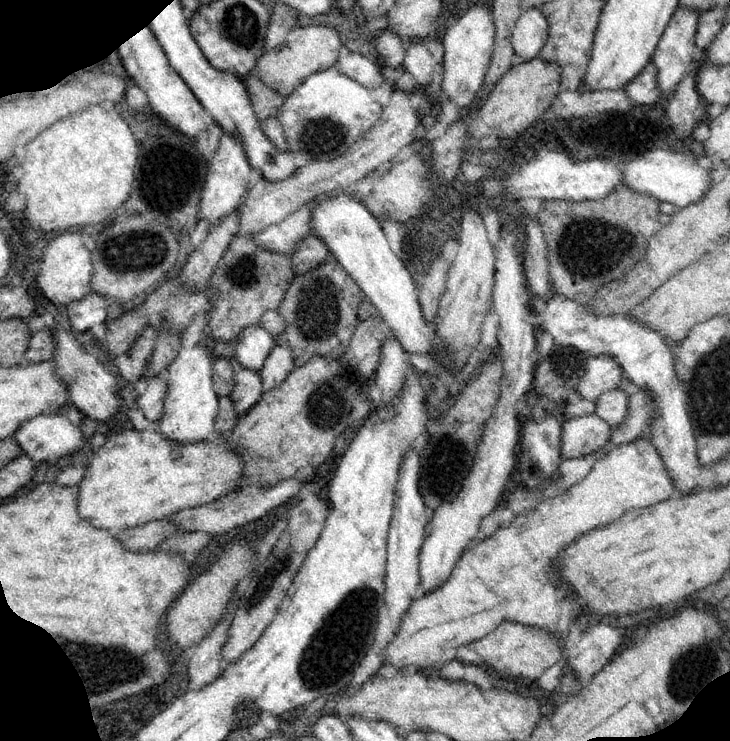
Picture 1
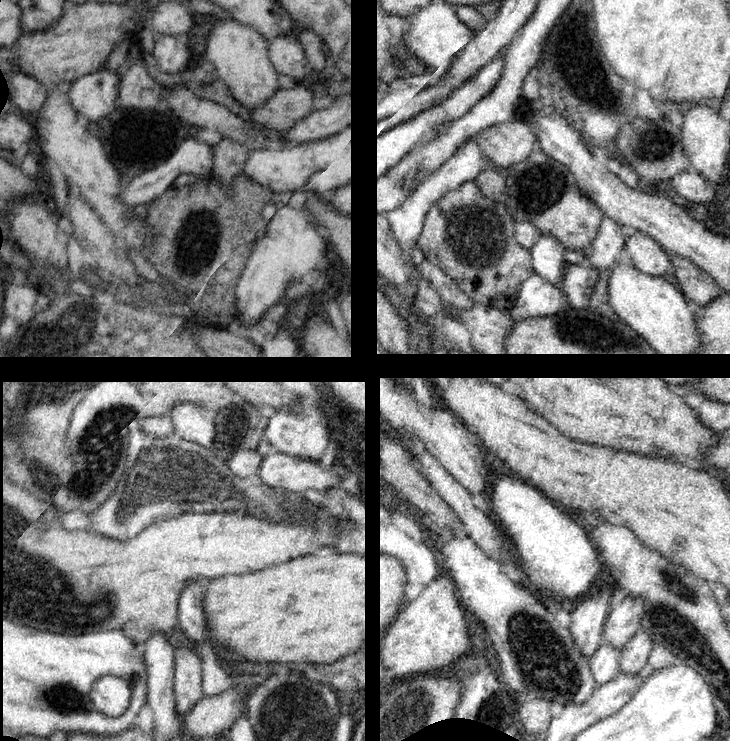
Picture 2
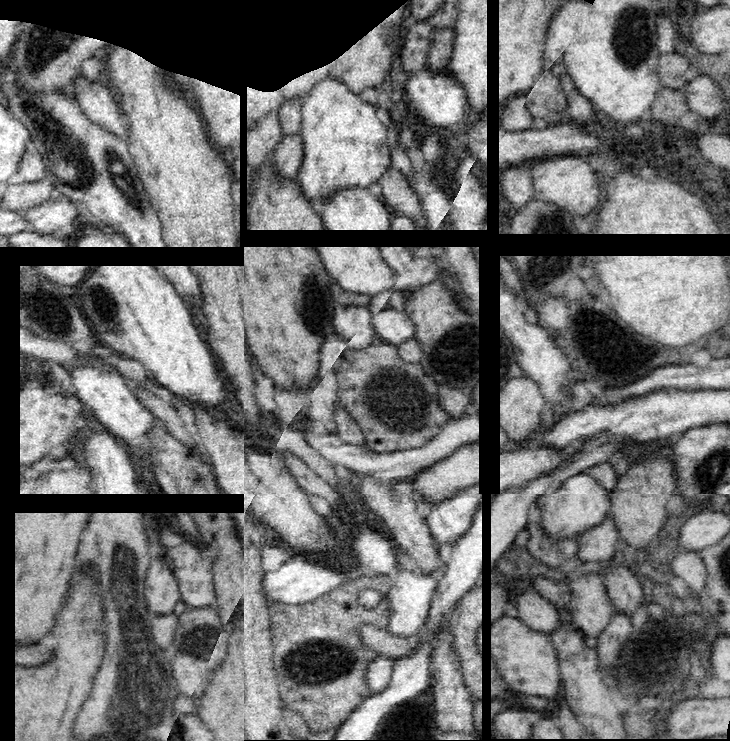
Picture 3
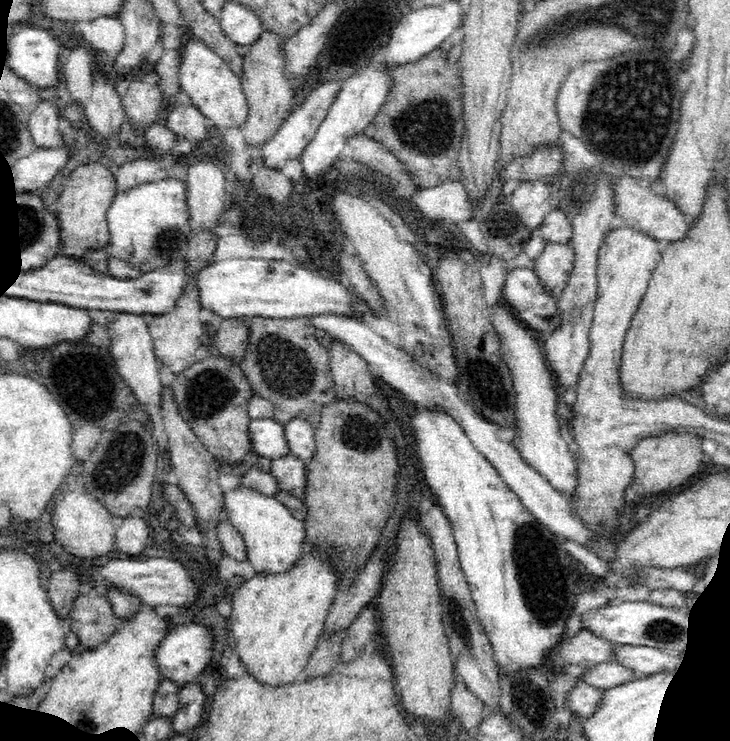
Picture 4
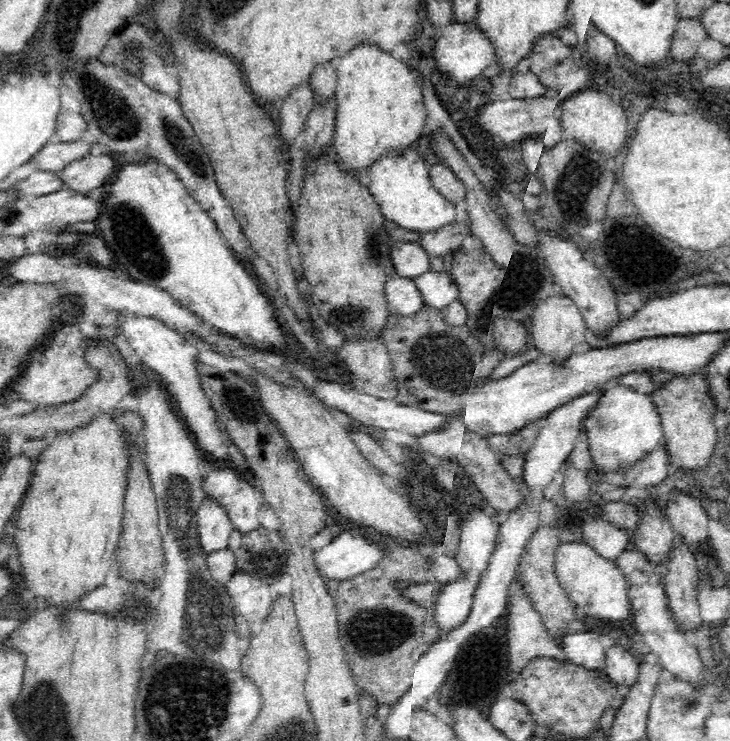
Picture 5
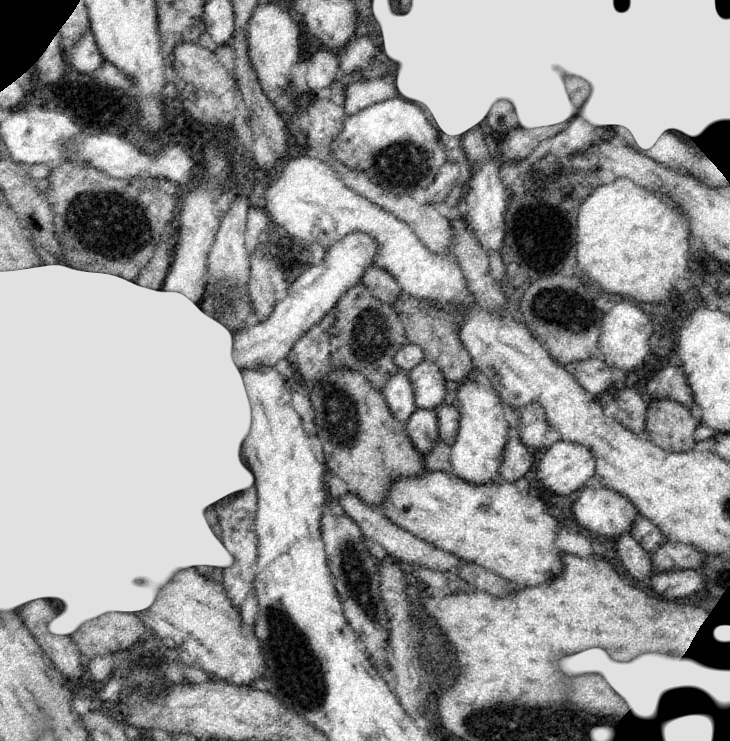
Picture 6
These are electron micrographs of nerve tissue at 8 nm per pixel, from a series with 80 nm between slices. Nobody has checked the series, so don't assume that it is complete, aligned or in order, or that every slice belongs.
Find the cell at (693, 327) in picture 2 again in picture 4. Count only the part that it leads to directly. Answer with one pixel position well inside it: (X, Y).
(274, 541)

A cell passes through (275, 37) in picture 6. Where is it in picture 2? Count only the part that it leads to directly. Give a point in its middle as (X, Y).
(241, 56)

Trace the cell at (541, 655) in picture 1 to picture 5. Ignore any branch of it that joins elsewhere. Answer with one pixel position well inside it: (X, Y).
(61, 375)

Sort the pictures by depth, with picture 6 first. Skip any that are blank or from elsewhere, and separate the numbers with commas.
6, 1, 4, 5, 3, 2

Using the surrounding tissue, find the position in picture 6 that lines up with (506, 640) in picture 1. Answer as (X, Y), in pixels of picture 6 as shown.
(127, 626)

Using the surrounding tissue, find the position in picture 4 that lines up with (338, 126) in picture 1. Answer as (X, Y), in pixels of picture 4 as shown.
(170, 220)

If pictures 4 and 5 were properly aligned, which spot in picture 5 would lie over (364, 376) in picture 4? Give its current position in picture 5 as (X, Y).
(360, 380)

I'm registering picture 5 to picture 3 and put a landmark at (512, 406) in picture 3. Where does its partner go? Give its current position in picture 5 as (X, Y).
(550, 317)

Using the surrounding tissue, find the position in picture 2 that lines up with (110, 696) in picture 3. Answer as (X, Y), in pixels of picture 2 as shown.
(159, 501)

